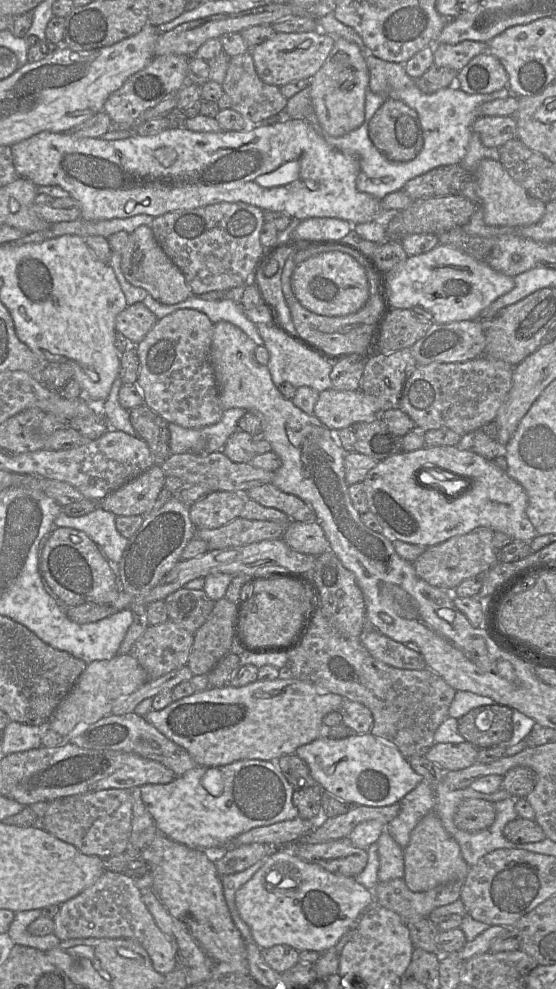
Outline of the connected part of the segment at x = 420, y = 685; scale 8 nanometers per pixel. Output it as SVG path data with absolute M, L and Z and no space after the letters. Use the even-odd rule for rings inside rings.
M321 610L314 616L299 650L303 653L305 663L307 663L307 680L318 688L367 707L373 716L373 725L369 733L396 747L404 757L424 756L435 743L435 732L449 717L449 707L456 693L456 690L435 672L428 668L409 670L385 664L374 658L360 639L349 639L340 635Z

